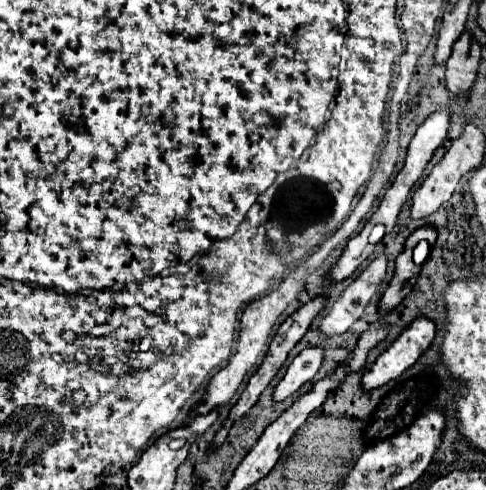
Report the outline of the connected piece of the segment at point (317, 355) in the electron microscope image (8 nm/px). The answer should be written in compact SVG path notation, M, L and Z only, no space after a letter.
M310 346L306 350L302 350L294 360L292 364L288 366L284 378L280 380L280 384L276 386L274 390L274 400L280 402L280 400L286 400L288 396L292 396L302 384L306 384L308 380L312 380L320 366L322 366L322 360L324 360L324 348L320 346Z

